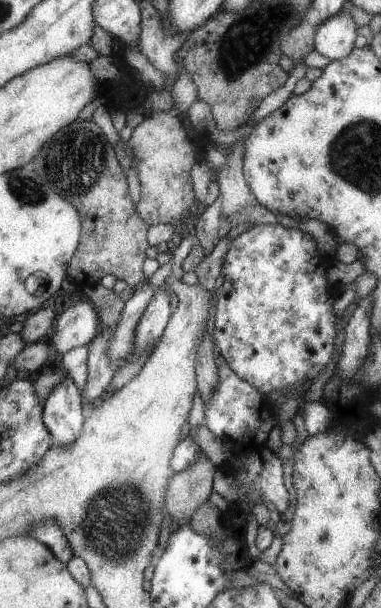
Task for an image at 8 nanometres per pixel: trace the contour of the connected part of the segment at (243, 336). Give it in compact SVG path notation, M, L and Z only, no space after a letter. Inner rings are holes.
M278 223L254 224L230 241L219 271L224 281L215 290L213 337L220 356L233 373L265 395L274 398L279 389L291 386L301 386L300 395L311 391L307 383L331 359L335 315L331 313L333 297L327 295L323 271L315 253L315 240L299 229L288 229Z

